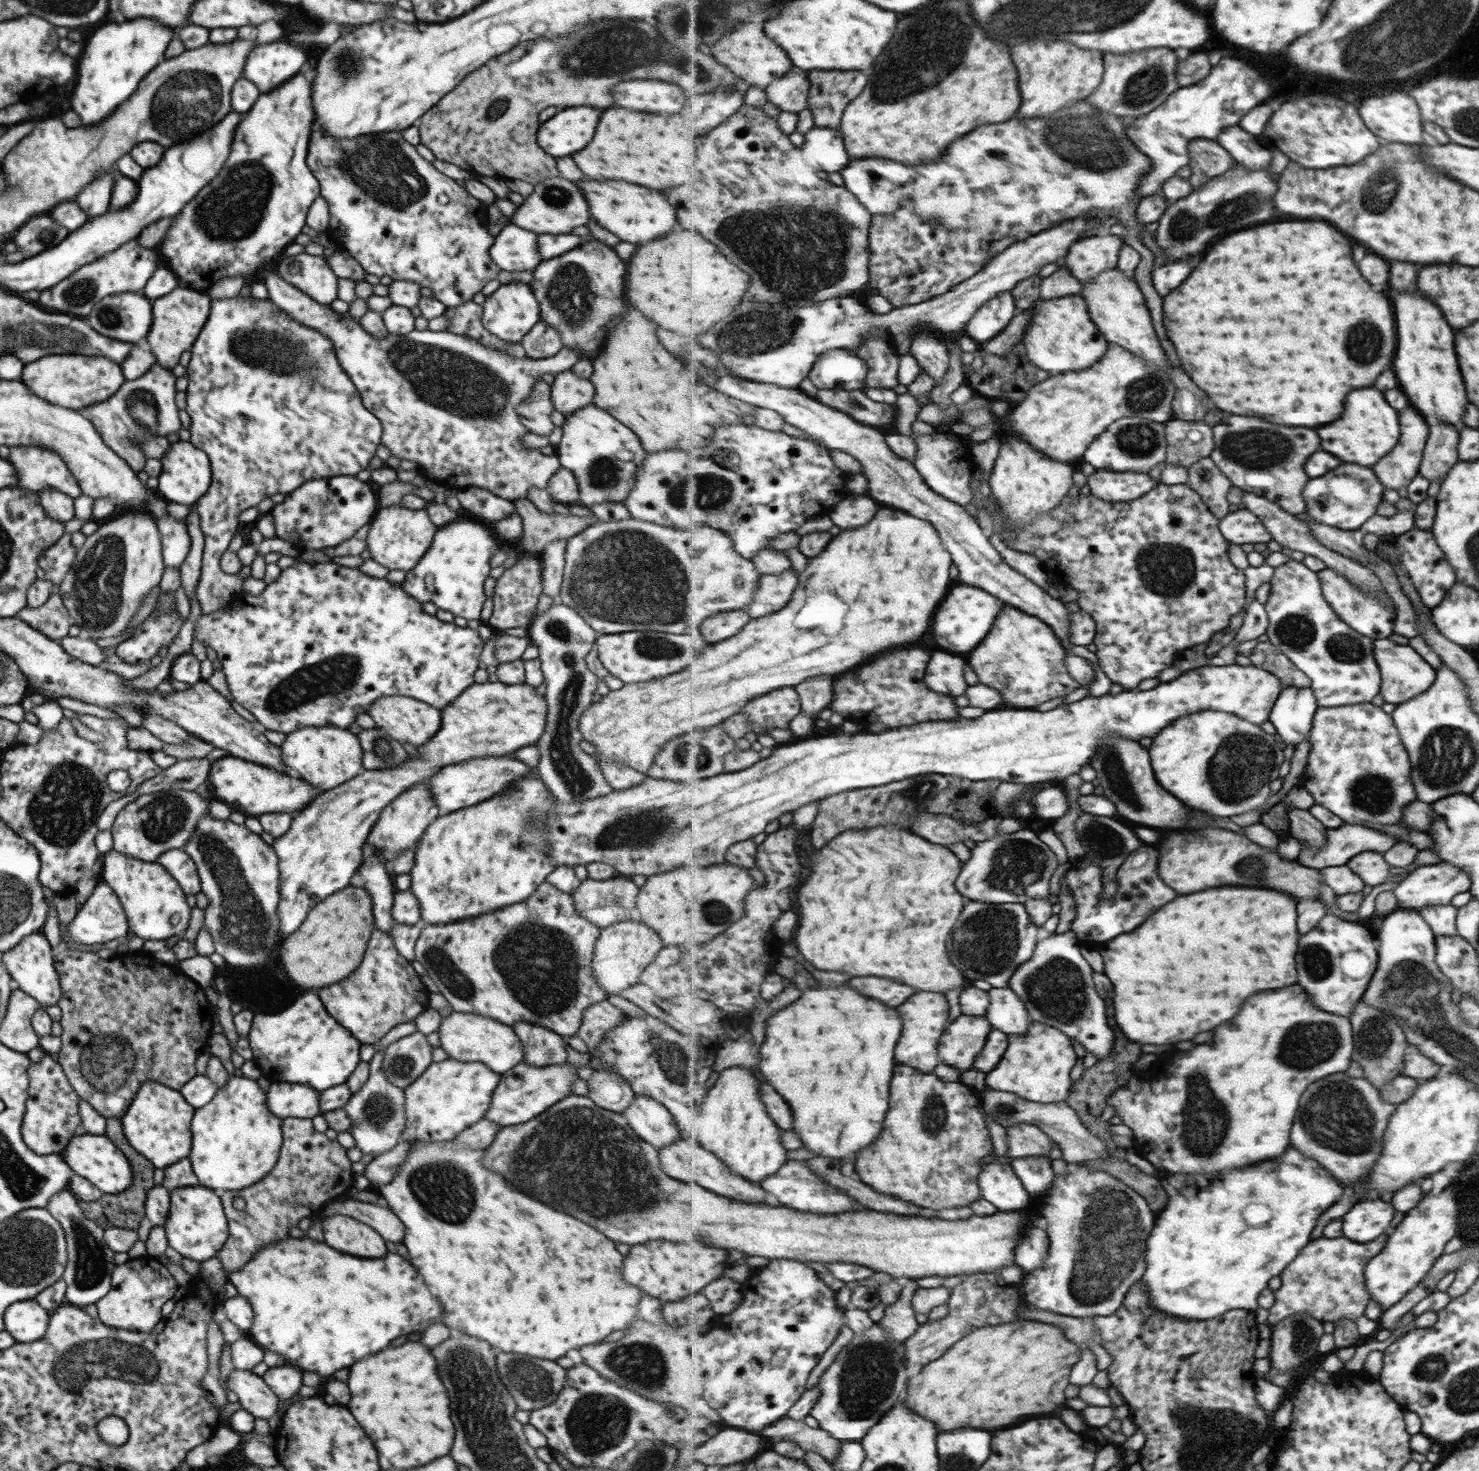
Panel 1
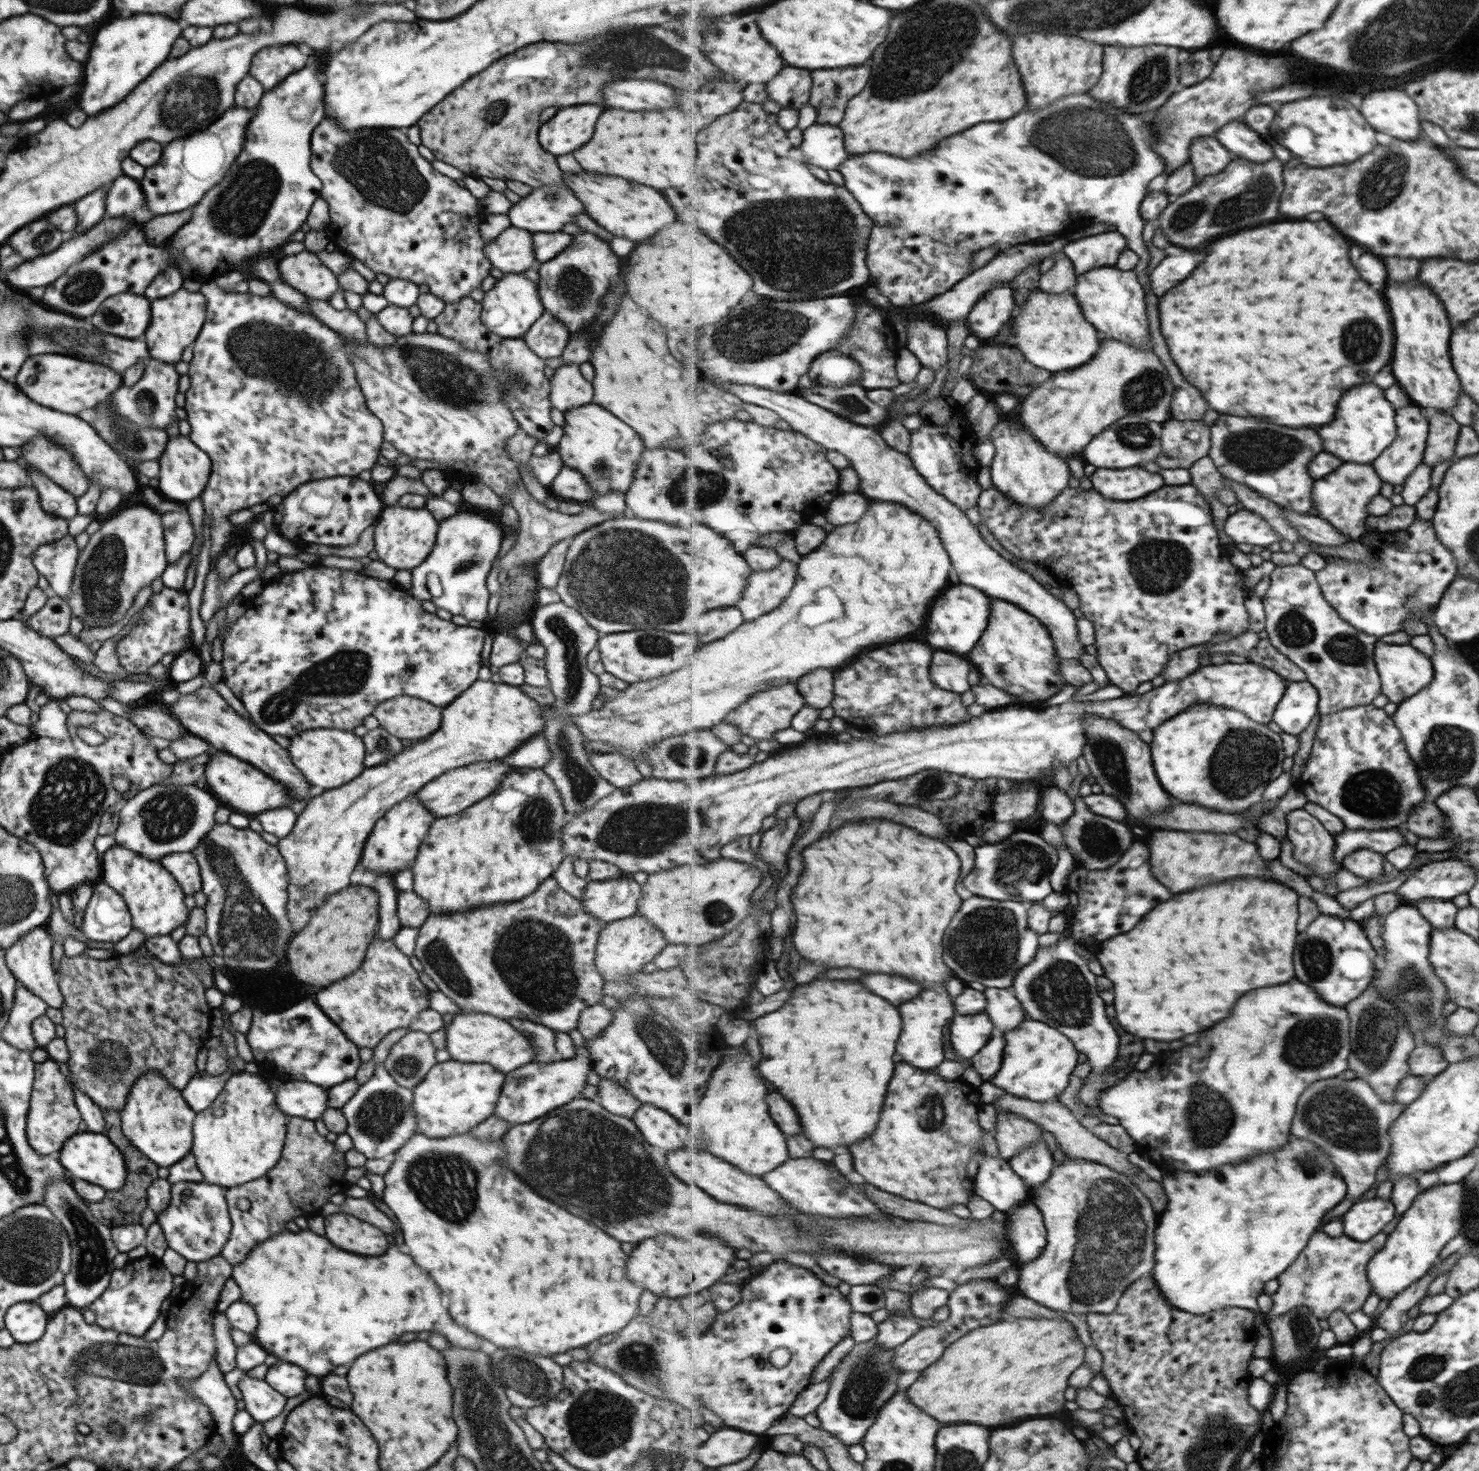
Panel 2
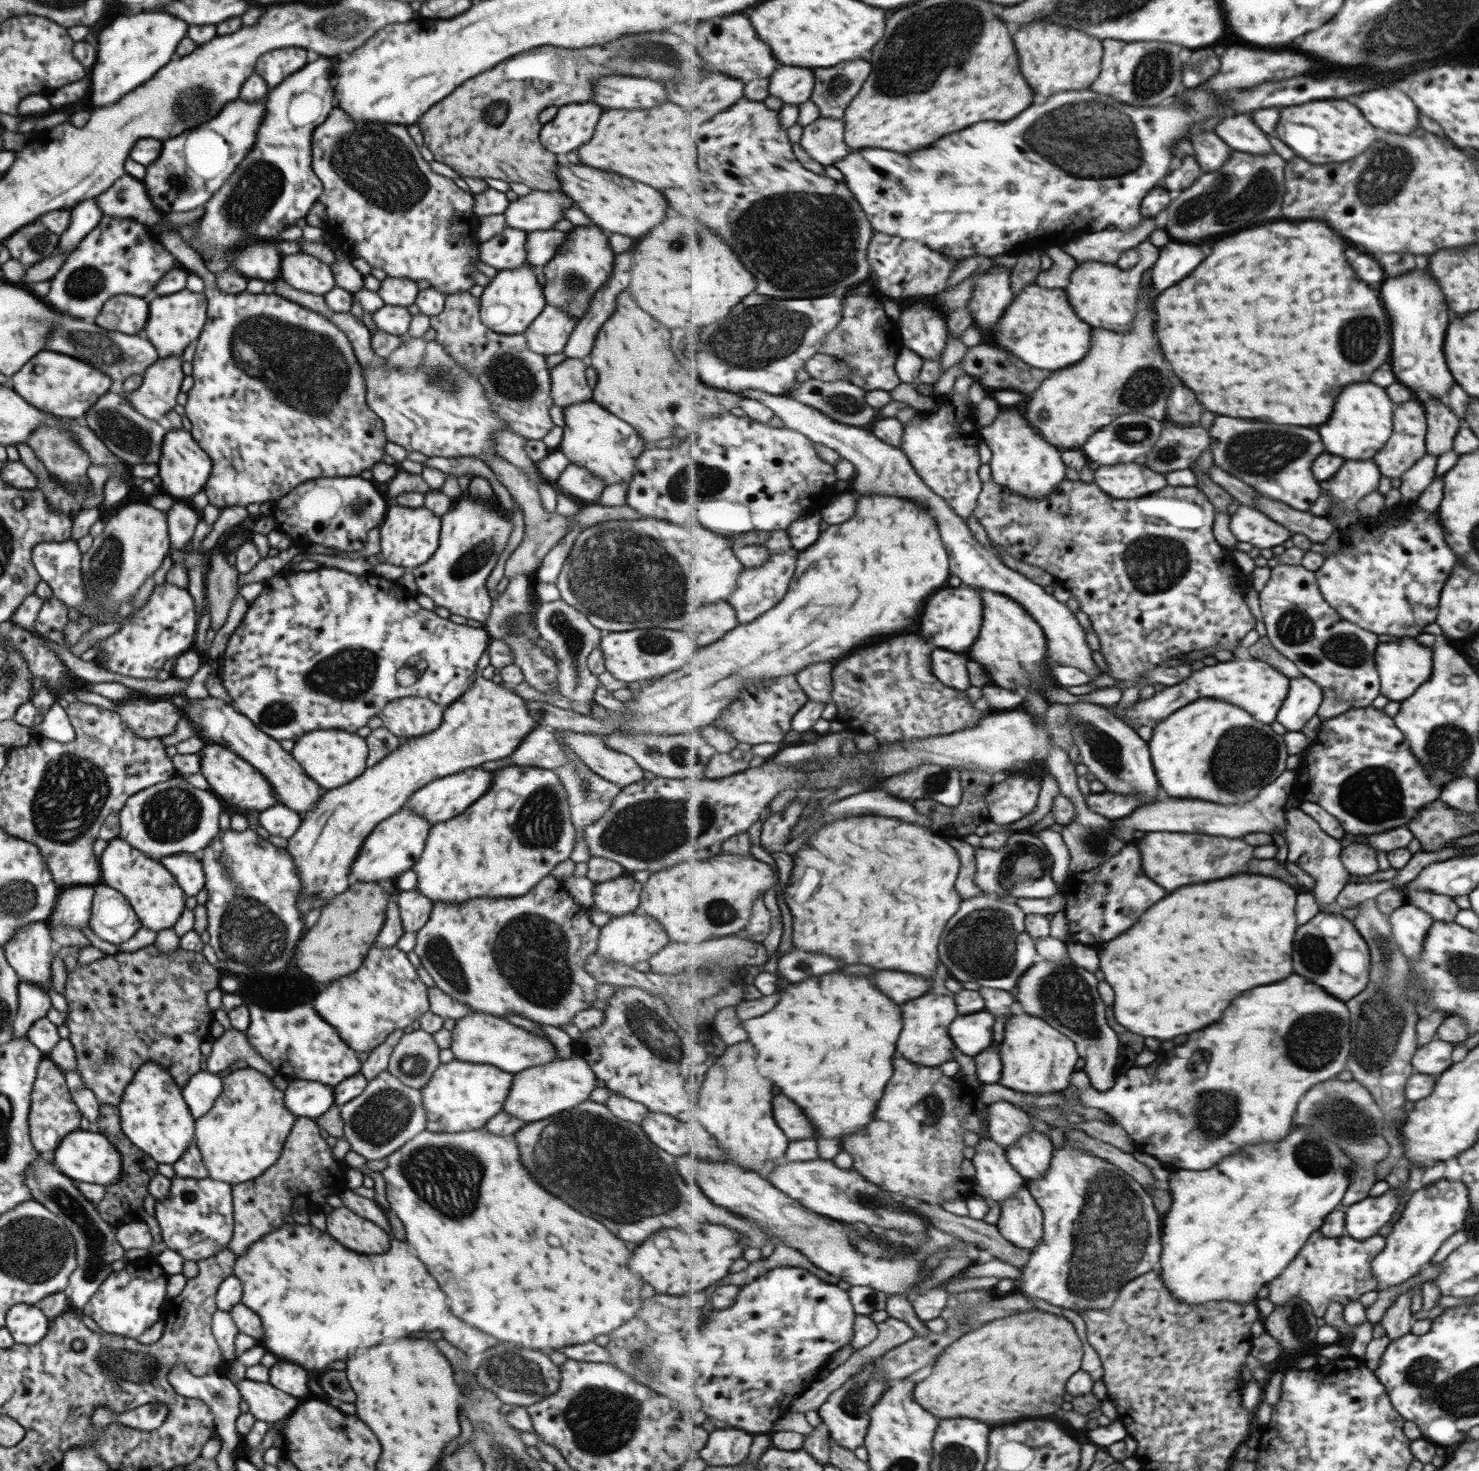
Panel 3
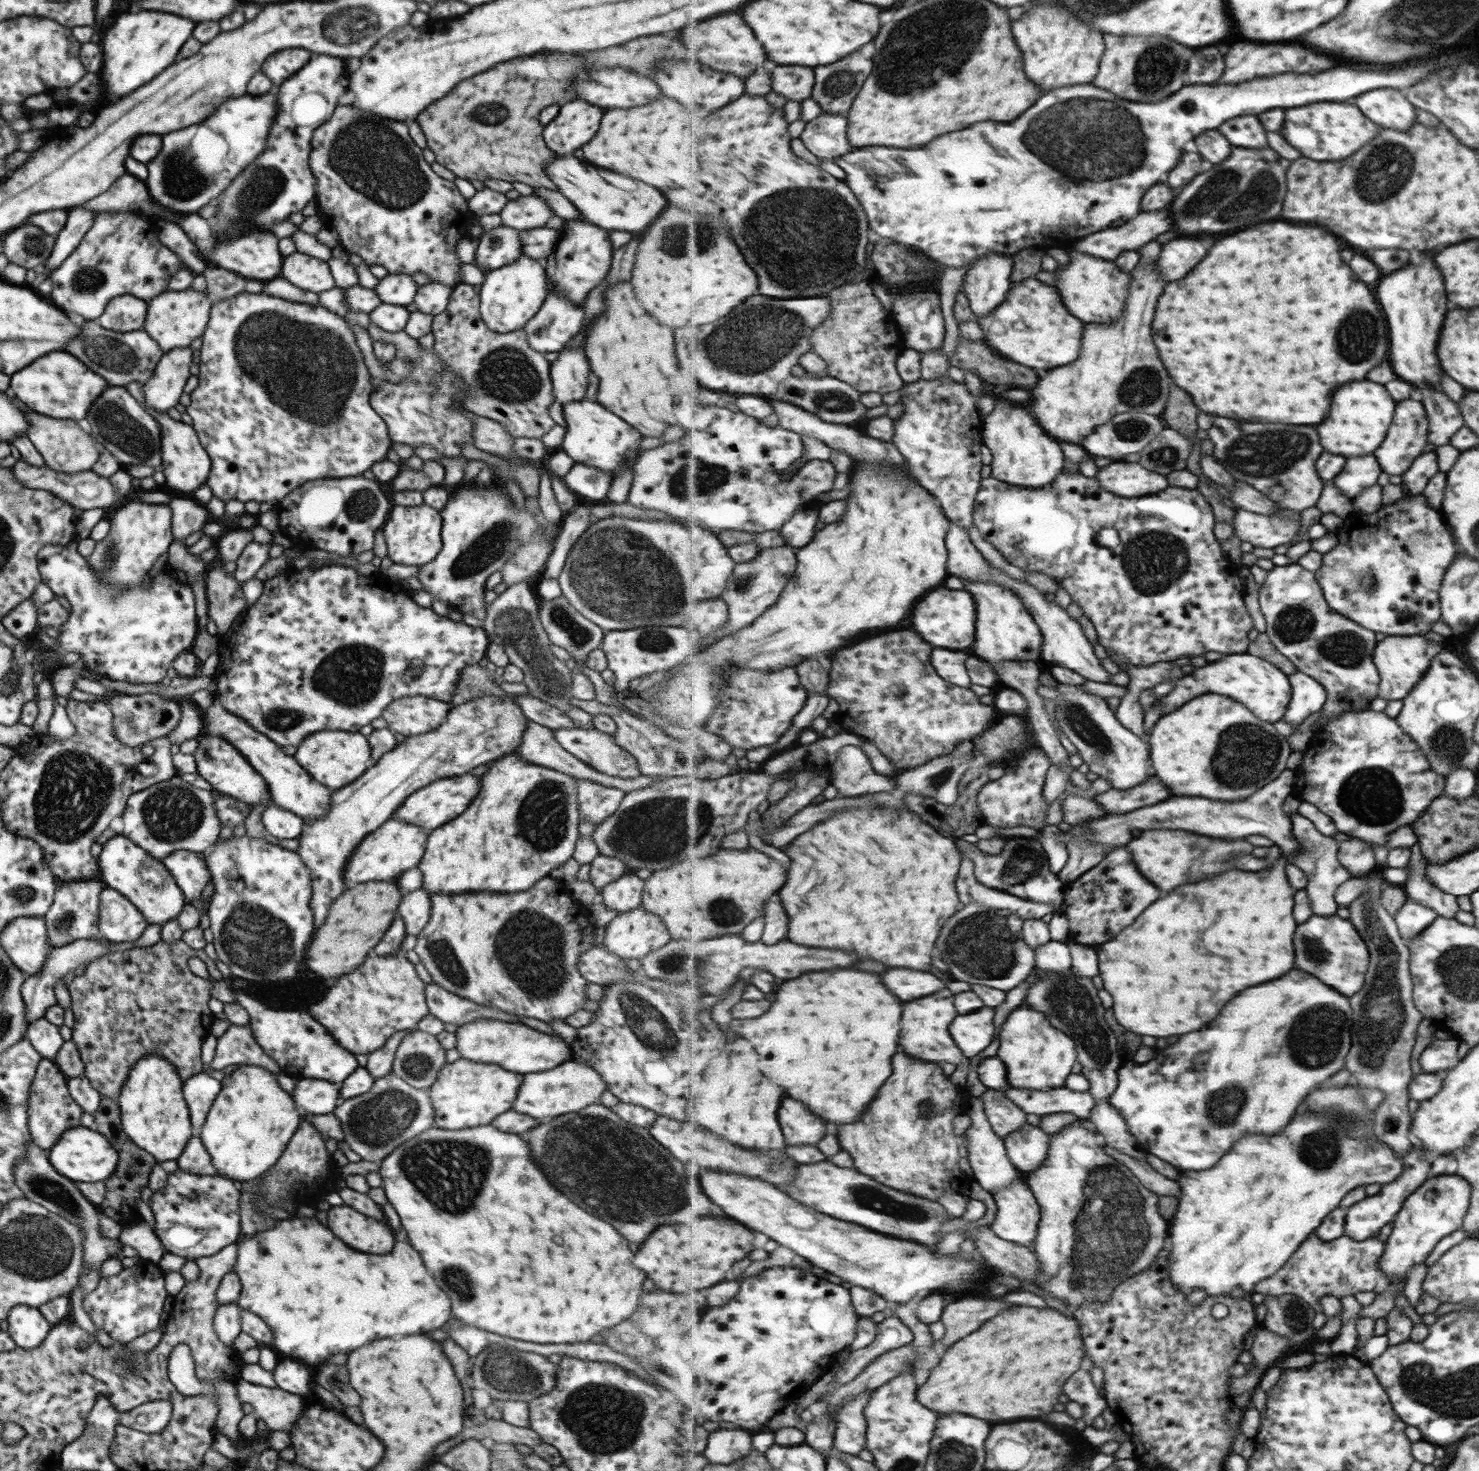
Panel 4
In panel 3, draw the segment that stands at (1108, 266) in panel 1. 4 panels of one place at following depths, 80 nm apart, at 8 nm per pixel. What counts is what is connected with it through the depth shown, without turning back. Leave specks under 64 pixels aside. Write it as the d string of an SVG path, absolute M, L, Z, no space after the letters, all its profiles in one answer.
M1143 218L1138 227L1130 231L1102 230L1101 232L1081 235L1081 238L1073 240L1071 244L1063 246L1063 250L1077 259L1078 264L1097 261L1102 263L1117 264L1124 252L1136 249L1145 240L1150 240L1155 230L1154 218Z

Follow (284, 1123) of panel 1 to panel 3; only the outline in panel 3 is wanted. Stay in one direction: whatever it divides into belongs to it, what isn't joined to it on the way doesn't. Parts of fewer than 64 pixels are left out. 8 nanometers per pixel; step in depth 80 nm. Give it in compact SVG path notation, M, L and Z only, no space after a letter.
M295 1117L275 1164L253 1180L232 1185L233 1232L225 1246L237 1258L249 1244L281 1227L283 1216L299 1210L326 1209L327 1196L339 1196L348 1189L344 1177L346 1168L344 1162L333 1160L332 1150L321 1138L314 1119Z

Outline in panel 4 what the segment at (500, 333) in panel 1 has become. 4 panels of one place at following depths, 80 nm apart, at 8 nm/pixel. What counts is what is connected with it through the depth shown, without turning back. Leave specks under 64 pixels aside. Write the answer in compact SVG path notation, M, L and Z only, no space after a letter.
M523 254L505 266L484 274L478 293L480 319L493 332L506 333L523 328L529 318L541 308L549 291L545 285L547 275L545 265Z

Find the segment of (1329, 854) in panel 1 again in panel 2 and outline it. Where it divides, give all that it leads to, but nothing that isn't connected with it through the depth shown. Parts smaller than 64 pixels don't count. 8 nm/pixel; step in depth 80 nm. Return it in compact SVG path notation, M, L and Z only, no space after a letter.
M1346 828L1341 834L1336 834L1336 859L1342 860L1353 851L1367 849L1380 855L1405 843L1397 829L1351 830Z

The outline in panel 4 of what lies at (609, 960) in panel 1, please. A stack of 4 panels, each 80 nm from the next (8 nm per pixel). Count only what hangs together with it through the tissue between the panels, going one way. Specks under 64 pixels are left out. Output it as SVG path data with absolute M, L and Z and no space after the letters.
M640 906L617 913L603 931L605 936L600 944L623 961L626 958L639 960L670 939L663 921Z

